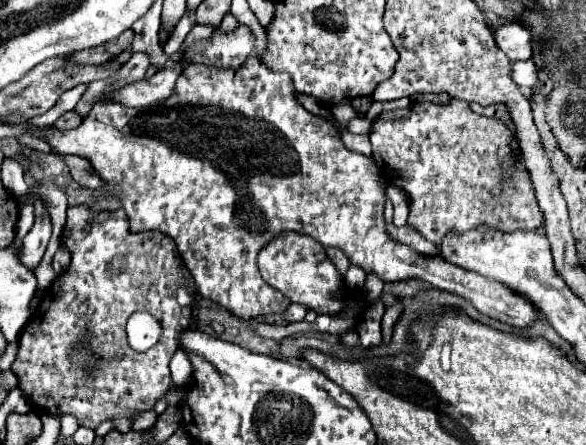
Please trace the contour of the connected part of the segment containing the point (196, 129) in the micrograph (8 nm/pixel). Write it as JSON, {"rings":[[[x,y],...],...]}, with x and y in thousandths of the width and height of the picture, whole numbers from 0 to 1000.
{"rings":[[[425,126],[418,135],[415,148],[401,153],[401,157],[391,157],[391,153],[367,153],[367,148],[350,148],[350,144],[326,144],[319,153],[312,153],[312,162],[305,166],[302,184],[299,184],[299,207],[292,220],[278,225],[278,229],[265,229],[261,238],[241,238],[241,247],[234,243],[217,243],[217,238],[206,238],[206,234],[196,234],[196,229],[166,229],[159,238],[159,247],[152,252],[148,265],[142,265],[138,283],[128,288],[128,292],[94,292],[94,288],[56,288],[49,297],[60,297],[60,301],[77,301],[80,306],[80,319],[87,324],[87,337],[90,342],[101,342],[101,346],[131,346],[131,351],[142,351],[155,364],[159,382],[166,387],[166,396],[176,404],[176,422],[200,440],[210,458],[210,472],[217,476],[217,490],[224,499],[224,517],[234,517],[234,521],[247,521],[247,517],[271,517],[278,521],[282,530],[295,535],[299,539],[299,553],[305,562],[305,575],[316,593],[316,602],[323,607],[323,616],[329,620],[329,634],[340,652],[343,665],[377,683],[381,692],[387,692],[398,710],[411,715],[411,719],[425,719],[425,715],[439,715],[439,710],[452,710],[452,706],[480,706],[493,692],[497,674],[486,670],[483,661],[476,661],[476,652],[469,652],[466,643],[459,643],[456,634],[449,634],[445,616],[442,616],[442,602],[439,602],[439,571],[449,553],[456,553],[456,544],[462,544],[466,535],[473,535],[476,526],[483,521],[514,521],[514,526],[524,526],[531,530],[534,539],[548,544],[551,557],[578,557],[599,593],[619,602],[623,611],[633,611],[633,616],[643,616],[654,634],[674,634],[674,629],[695,629],[695,625],[715,625],[722,634],[732,634],[735,643],[742,647],[753,647],[753,652],[766,652],[766,656],[776,656],[790,670],[797,670],[821,706],[831,706],[858,728],[869,728],[869,733],[879,733],[879,737],[896,737],[903,733],[913,715],[920,715],[916,697],[910,697],[903,688],[903,679],[896,679],[896,670],[882,670],[882,661],[875,661],[875,652],[869,652],[865,643],[855,643],[852,634],[834,634],[831,625],[821,625],[817,616],[807,616],[807,611],[797,611],[776,593],[766,593],[763,584],[756,580],[729,580],[729,575],[715,575],[708,571],[698,553],[684,548],[684,544],[671,544],[664,530],[660,530],[660,517],[657,517],[657,485],[654,485],[654,472],[657,472],[657,422],[650,413],[650,382],[643,382],[643,369],[633,351],[619,351],[613,342],[599,342],[589,333],[585,315],[582,315],[582,301],[551,265],[524,252],[503,220],[503,193],[500,193],[500,180],[493,175],[490,162],[466,162],[459,157],[439,126]]]}

